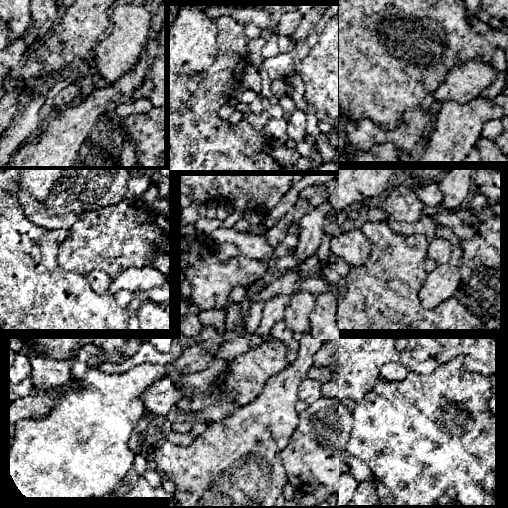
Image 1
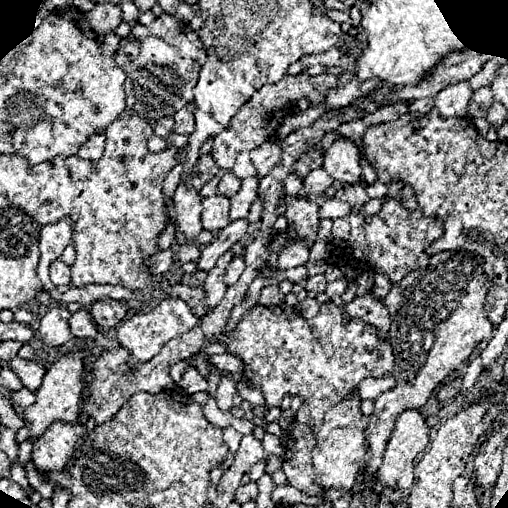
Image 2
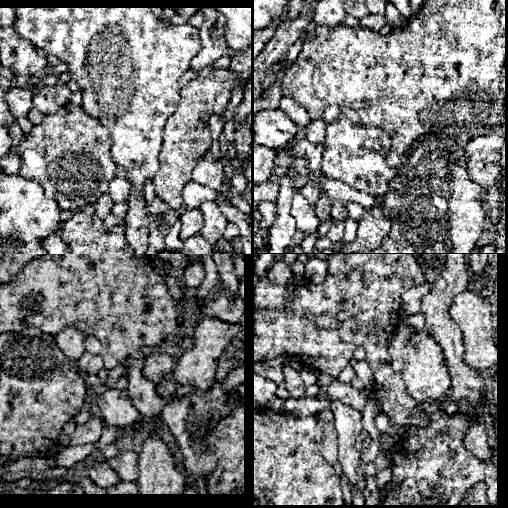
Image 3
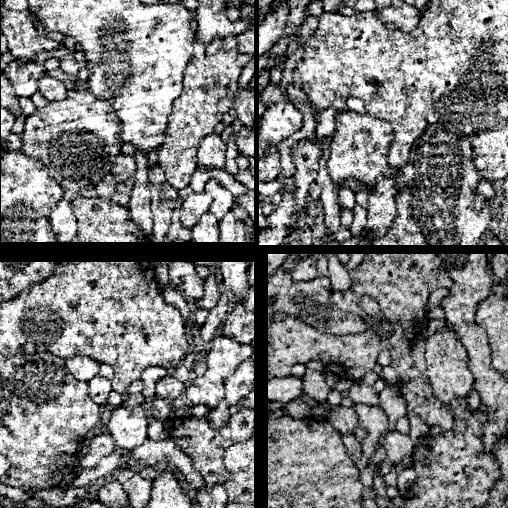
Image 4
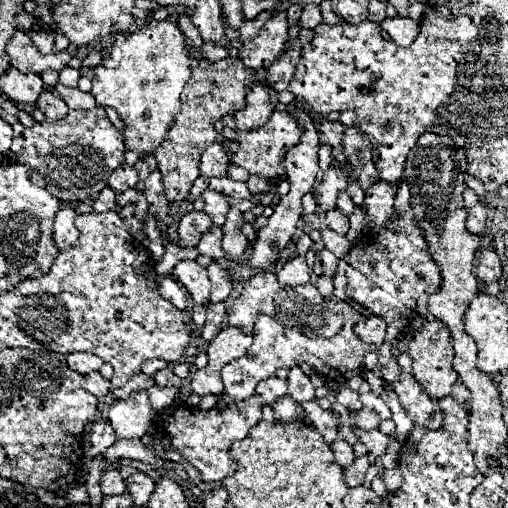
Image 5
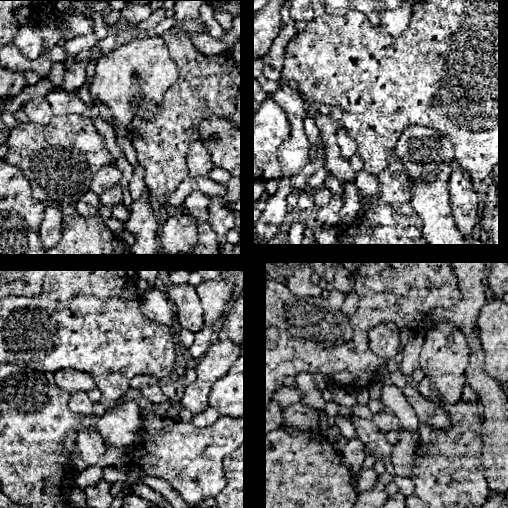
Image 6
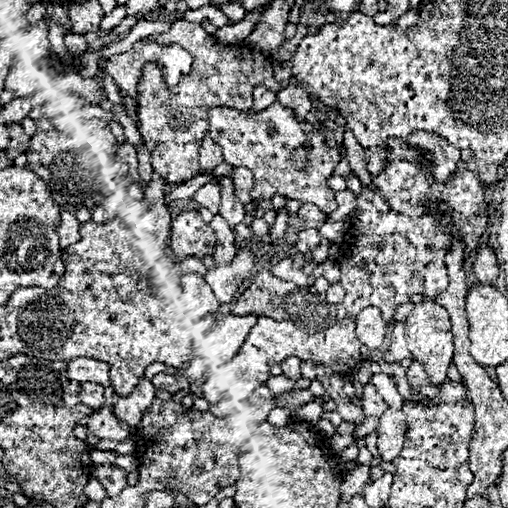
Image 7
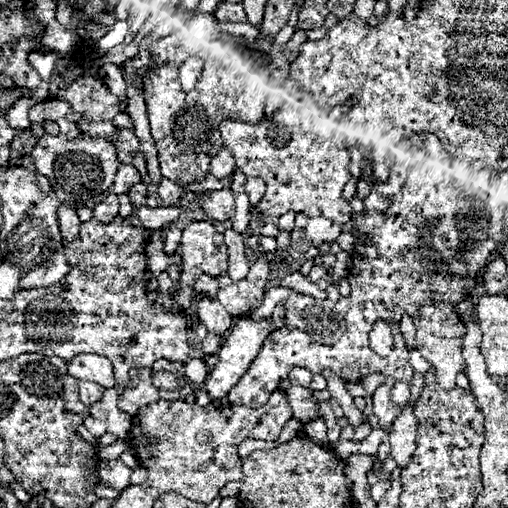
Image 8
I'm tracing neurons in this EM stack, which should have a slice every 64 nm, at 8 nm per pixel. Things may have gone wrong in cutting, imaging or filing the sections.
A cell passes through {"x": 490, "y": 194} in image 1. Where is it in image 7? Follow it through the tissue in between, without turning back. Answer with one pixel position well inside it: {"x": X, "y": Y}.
{"x": 103, "y": 422}

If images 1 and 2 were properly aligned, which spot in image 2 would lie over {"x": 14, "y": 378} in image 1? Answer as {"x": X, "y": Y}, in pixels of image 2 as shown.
{"x": 487, "y": 93}

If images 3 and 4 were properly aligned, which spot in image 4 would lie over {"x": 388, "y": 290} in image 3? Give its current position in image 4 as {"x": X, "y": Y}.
{"x": 412, "y": 292}

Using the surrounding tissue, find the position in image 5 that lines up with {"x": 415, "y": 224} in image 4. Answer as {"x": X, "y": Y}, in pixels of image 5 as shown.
{"x": 411, "y": 234}

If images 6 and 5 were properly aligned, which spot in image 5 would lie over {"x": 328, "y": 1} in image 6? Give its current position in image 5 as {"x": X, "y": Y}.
{"x": 338, "y": 11}

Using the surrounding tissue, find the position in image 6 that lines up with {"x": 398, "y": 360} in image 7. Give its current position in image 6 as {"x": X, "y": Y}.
{"x": 412, "y": 374}

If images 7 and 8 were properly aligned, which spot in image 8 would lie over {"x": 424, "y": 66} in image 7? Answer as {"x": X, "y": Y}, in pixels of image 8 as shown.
{"x": 420, "y": 68}

